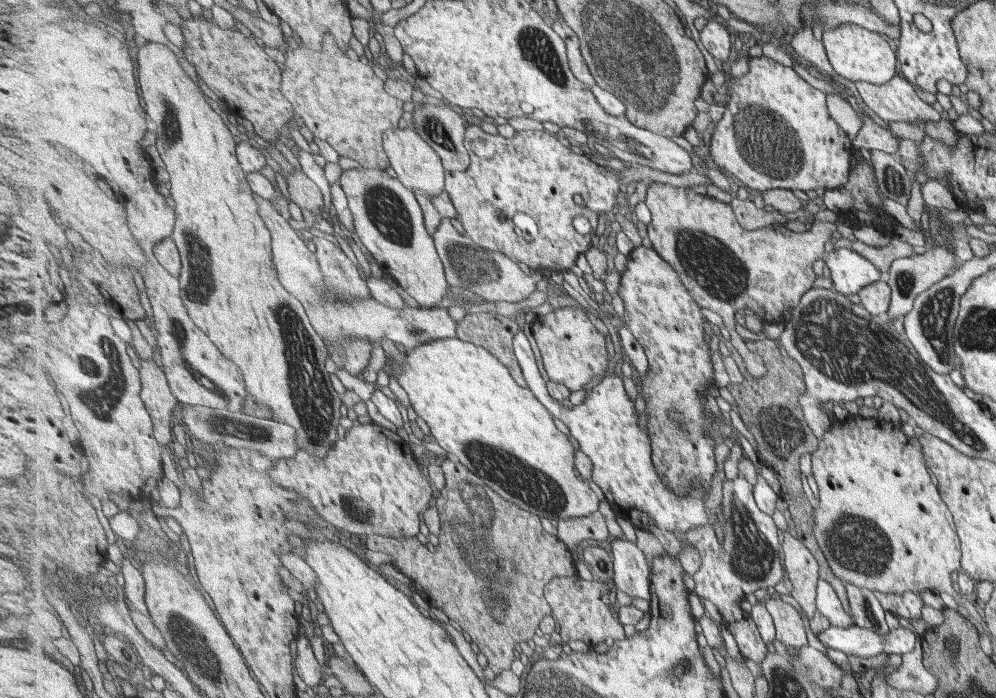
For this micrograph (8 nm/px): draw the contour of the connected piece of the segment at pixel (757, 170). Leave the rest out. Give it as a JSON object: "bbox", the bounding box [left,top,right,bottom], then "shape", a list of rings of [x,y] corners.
{"bbox":[712,56,854,193],"shape":[[[770,56],[752,57],[750,70],[742,77],[727,75],[725,91],[731,93],[728,113],[716,128],[712,147],[714,161],[734,173],[747,186],[762,193],[774,189],[838,189],[850,182],[854,146],[830,112],[828,94],[804,80],[793,67],[784,66]]]}

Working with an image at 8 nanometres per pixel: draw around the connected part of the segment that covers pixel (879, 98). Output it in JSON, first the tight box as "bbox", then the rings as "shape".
{"bbox":[856,75,942,125],"shape":[[[900,75],[894,76],[894,82],[892,83],[879,85],[858,81],[856,85],[869,108],[886,122],[893,120],[894,122],[912,122],[912,124],[919,125],[922,120],[926,123],[931,123],[938,122],[942,118],[942,115],[932,105],[929,105],[917,95],[916,86]]]}

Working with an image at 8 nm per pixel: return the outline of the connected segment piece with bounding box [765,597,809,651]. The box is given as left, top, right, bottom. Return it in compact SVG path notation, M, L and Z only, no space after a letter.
M768 597L765 601L768 610L772 612L775 618L778 640L784 643L789 650L794 651L798 651L798 649L809 645L806 620L798 612L798 608L780 598L773 599Z

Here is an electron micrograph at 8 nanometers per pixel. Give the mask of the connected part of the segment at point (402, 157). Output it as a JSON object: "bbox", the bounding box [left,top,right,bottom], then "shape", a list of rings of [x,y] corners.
{"bbox":[386,122,448,196],"shape":[[[409,122],[406,128],[388,129],[386,131],[386,153],[392,160],[392,167],[396,170],[398,177],[408,188],[414,192],[422,191],[428,196],[439,195],[447,190],[446,179],[448,170],[443,158],[433,146],[418,133],[413,122]]]}

